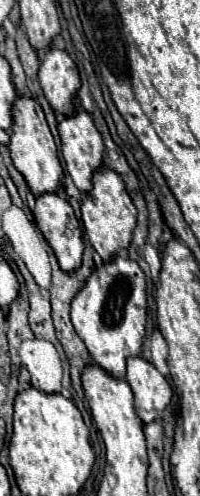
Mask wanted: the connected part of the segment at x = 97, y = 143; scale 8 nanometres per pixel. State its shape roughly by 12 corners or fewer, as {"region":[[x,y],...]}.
{"region":[[84,109],[58,123],[82,195],[104,167],[104,141]]}

